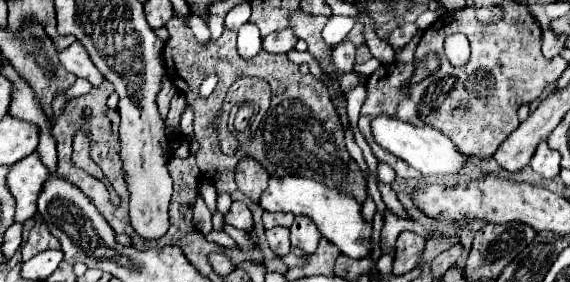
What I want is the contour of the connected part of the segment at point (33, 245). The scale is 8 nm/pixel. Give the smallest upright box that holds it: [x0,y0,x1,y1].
[20,221,60,259]

